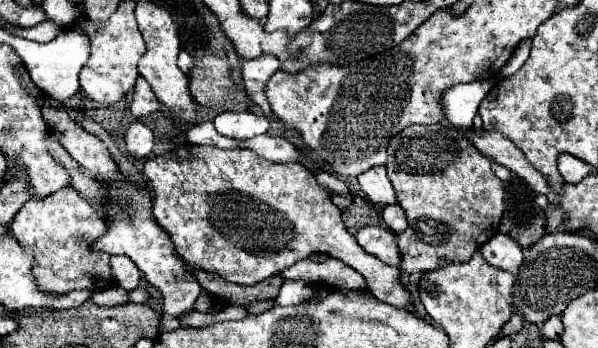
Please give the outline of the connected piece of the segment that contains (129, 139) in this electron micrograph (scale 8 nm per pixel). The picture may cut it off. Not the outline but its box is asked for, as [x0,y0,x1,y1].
[123,121,155,159]

